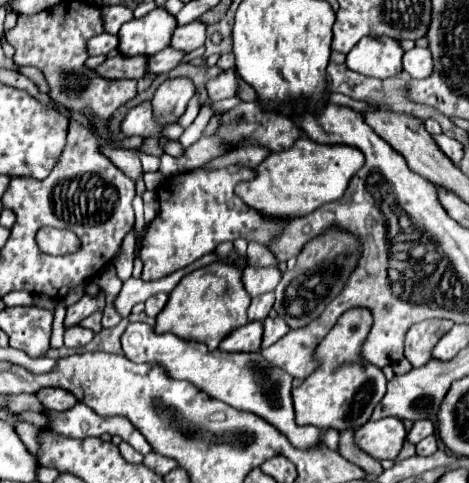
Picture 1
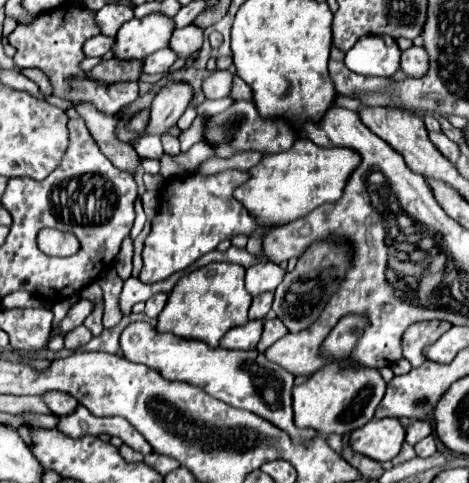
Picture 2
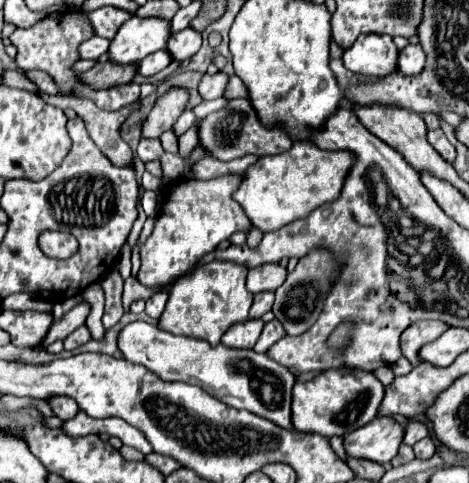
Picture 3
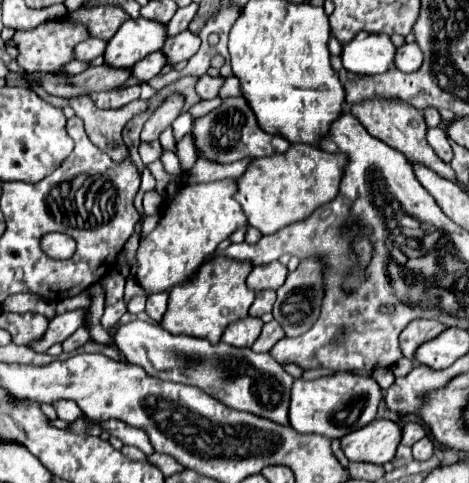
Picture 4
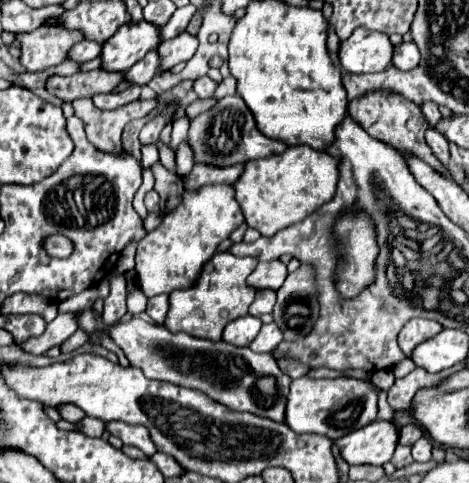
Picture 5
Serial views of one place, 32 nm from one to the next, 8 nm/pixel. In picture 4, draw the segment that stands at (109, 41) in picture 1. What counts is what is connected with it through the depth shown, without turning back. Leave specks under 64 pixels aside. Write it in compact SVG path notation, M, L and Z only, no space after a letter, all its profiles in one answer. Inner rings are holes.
M88 38L88 40L84 40L84 42L80 42L80 44L76 46L76 50L74 50L74 52L76 52L76 60L86 60L86 62L90 62L90 60L102 56L106 46L108 46L108 42L102 40L102 38Z

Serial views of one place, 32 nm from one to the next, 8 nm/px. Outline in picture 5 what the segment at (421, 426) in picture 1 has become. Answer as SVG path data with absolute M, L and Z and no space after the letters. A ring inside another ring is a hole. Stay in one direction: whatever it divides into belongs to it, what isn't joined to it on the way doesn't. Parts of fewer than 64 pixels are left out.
M408 424L400 430L400 444L406 444L406 446L412 446L416 440L420 440L424 436L422 428L416 426L416 424Z

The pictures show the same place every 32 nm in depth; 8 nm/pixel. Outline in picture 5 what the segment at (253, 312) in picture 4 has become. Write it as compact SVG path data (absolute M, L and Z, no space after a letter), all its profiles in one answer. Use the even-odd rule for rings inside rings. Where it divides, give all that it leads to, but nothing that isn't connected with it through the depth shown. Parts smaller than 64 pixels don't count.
M266 288L266 290L258 290L256 292L256 300L252 302L250 306L250 314L252 316L262 316L266 312L272 312L274 308L274 302L276 302L276 292Z

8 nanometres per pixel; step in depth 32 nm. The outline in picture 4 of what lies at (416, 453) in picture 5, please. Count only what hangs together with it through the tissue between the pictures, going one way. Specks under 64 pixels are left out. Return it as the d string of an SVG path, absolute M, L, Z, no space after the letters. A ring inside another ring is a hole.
M422 438L412 446L412 452L414 452L416 460L428 460L434 454L434 444L430 438Z

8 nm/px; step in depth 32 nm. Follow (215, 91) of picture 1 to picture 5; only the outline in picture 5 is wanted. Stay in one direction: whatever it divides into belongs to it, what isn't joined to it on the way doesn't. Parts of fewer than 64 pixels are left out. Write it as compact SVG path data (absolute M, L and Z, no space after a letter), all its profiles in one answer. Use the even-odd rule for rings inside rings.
M202 76L194 82L194 92L198 94L198 98L212 98L216 88L218 88L218 82L210 80L208 76Z

